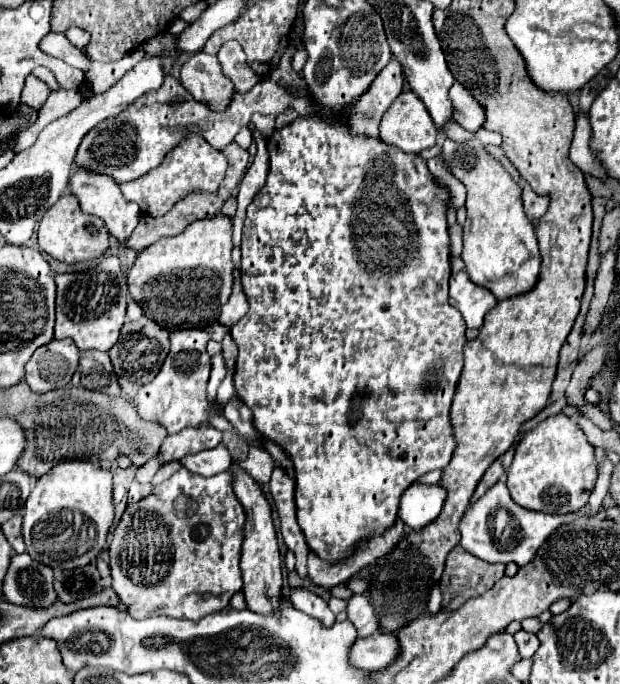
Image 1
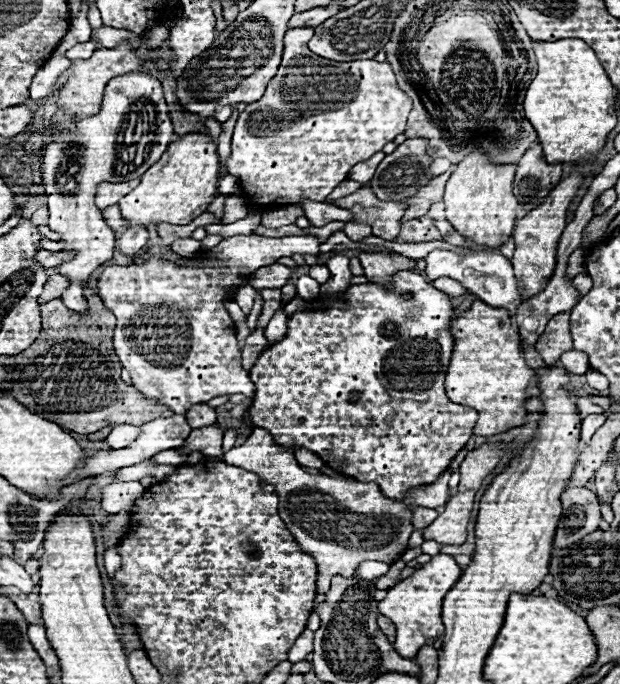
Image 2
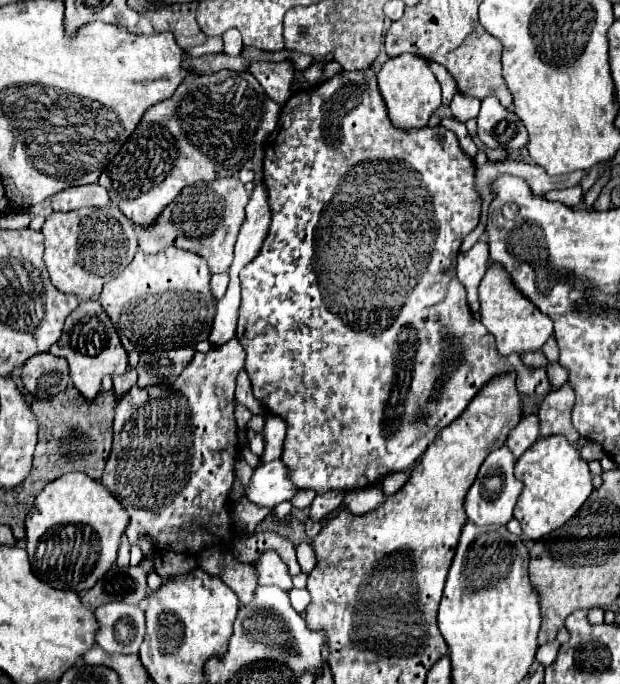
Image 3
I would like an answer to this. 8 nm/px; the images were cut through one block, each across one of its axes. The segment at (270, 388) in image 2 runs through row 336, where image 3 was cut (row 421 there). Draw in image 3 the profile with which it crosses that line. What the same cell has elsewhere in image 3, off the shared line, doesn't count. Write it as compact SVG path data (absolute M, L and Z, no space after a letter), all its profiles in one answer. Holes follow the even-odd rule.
M368 68L368 70L354 70L354 72L348 72L348 70L342 70L338 72L336 76L316 84L316 86L310 86L310 88L304 88L304 90L298 90L294 92L284 104L282 104L282 110L280 110L280 118L278 118L278 126L276 130L266 138L264 142L264 186L266 186L266 192L268 192L268 206L270 206L270 214L272 214L272 222L270 222L270 230L268 230L268 236L264 240L264 246L260 250L260 254L248 264L242 268L240 272L240 286L242 286L242 304L240 304L240 316L238 316L236 338L238 342L244 346L246 350L246 372L252 380L252 392L256 396L256 400L266 408L266 412L274 414L274 416L280 416L284 422L286 422L286 440L284 440L284 450L282 450L282 456L280 460L284 462L284 466L288 468L288 478L292 480L292 484L298 488L298 490L314 490L316 494L326 494L330 490L342 490L342 492L350 492L350 490L358 490L358 488L368 488L368 486L376 486L380 482L380 478L386 478L388 474L394 474L394 472L400 472L400 470L406 470L410 468L428 448L428 444L442 432L442 428L446 428L450 422L454 422L462 412L464 408L470 404L470 400L478 394L478 390L486 384L486 380L498 376L498 374L504 374L504 372L516 372L518 374L518 392L522 392L524 396L542 396L542 394L548 394L552 388L548 384L548 376L546 376L546 370L542 368L528 368L522 364L520 360L520 354L512 354L512 356L502 356L496 348L496 340L490 332L486 332L486 328L482 326L480 320L476 320L468 308L468 302L466 302L466 288L462 286L462 282L456 278L456 256L458 256L458 250L460 250L460 244L462 240L476 228L478 224L478 216L480 216L480 198L478 194L474 192L474 162L462 152L458 140L456 140L456 134L446 130L444 126L436 126L436 128L420 128L420 130L398 130L396 126L392 126L390 118L388 118L388 110L386 110L386 104L382 100L382 94L380 94L380 88L378 88L378 78L376 78L376 70L374 68ZM414 222L420 222L420 230L414 228Z

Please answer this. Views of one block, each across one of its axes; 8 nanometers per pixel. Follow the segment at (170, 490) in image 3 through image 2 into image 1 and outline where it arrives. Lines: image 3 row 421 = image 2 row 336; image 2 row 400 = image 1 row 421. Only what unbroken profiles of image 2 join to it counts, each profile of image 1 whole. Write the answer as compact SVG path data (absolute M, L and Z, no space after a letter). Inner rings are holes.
M178 330L170 334L170 352L156 374L156 378L144 384L134 398L134 406L144 420L160 422L168 434L178 434L188 426L208 424L208 414L220 412L216 400L208 400L206 384L210 376L210 356L206 344L210 340L208 330Z

